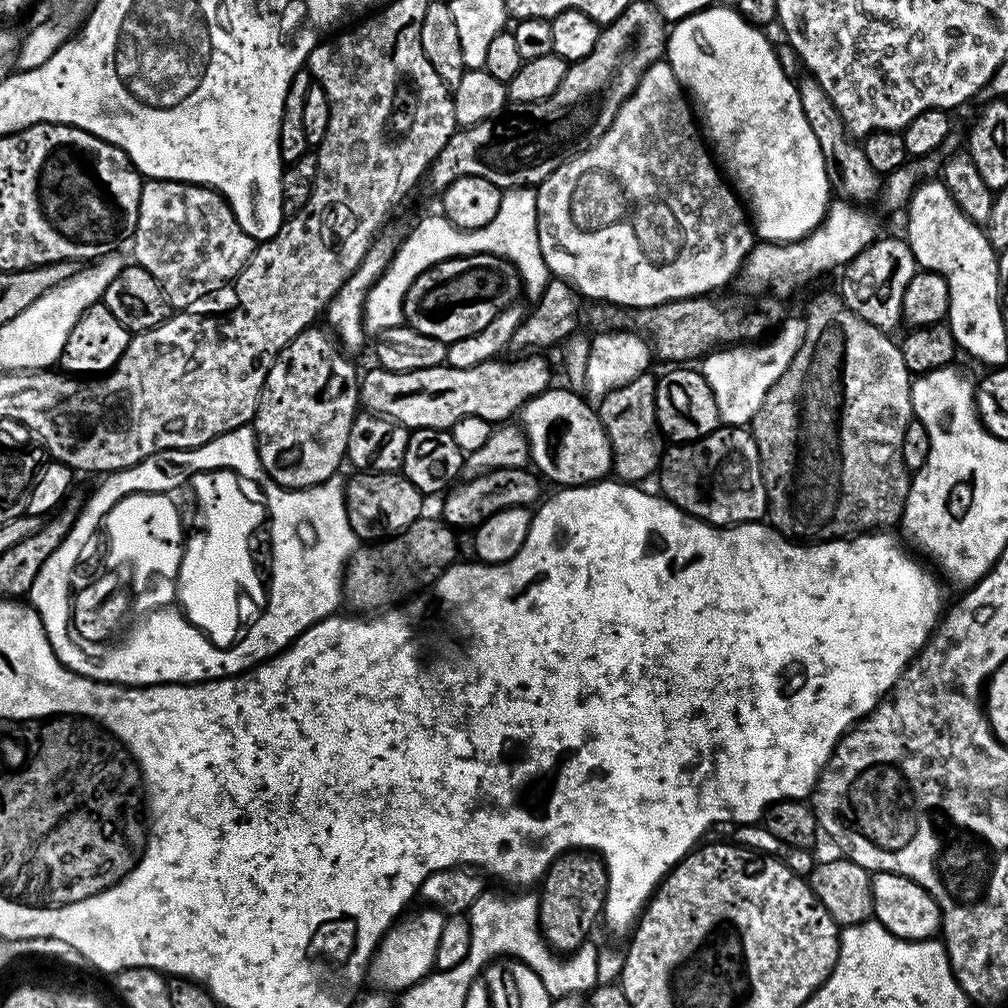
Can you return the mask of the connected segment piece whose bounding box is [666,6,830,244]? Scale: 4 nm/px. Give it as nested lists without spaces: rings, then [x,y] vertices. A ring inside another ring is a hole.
[[[703,7],[671,25],[666,59],[681,85],[690,93],[699,115],[700,112],[704,115],[703,127],[710,144],[712,139],[715,155],[722,164],[724,159],[723,167],[732,171],[746,200],[748,195],[755,235],[764,242],[786,244],[802,239],[819,226],[828,211],[830,185],[818,138],[803,113],[799,90],[793,77],[784,73],[779,55],[774,50],[772,53],[771,42],[760,32],[763,31],[756,24],[741,18],[735,7]]]

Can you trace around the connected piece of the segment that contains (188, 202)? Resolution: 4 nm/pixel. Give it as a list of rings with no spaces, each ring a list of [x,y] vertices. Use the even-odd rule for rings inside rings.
[[[145,186],[142,190],[142,198],[138,202],[138,222],[136,223],[136,233],[132,235],[130,247],[132,247],[131,259],[142,270],[146,270],[150,274],[150,278],[154,278],[154,282],[158,282],[158,286],[162,290],[162,294],[168,300],[168,307],[172,310],[188,310],[203,298],[207,292],[216,292],[224,283],[235,281],[236,275],[246,266],[246,262],[252,256],[252,252],[256,248],[257,241],[250,238],[250,234],[246,234],[242,230],[242,226],[238,226],[236,215],[232,213],[232,207],[228,205],[228,201],[218,192],[212,191],[210,188],[203,186]]]

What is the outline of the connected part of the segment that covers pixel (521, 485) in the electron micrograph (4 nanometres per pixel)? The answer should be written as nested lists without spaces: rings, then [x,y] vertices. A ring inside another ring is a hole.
[[[527,467],[493,468],[481,471],[473,476],[476,476],[473,480],[468,481],[464,485],[461,483],[452,490],[454,492],[450,496],[445,495],[443,497],[445,500],[442,519],[445,524],[451,524],[457,530],[463,530],[463,528],[475,530],[480,525],[485,524],[494,514],[498,514],[502,510],[507,508],[528,508],[541,499],[541,477]]]

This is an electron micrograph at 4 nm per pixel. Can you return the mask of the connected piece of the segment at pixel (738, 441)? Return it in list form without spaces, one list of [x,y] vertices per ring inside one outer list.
[[[720,426],[699,442],[677,443],[674,447],[665,451],[658,472],[663,499],[706,524],[748,524],[762,494],[755,478],[761,457],[751,431],[744,426]]]

